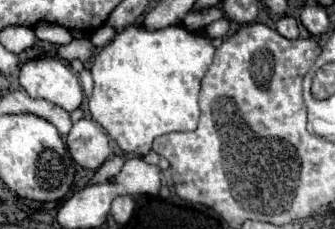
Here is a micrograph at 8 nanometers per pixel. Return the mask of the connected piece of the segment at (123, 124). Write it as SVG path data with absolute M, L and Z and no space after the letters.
M144 25L126 27L94 57L90 71L94 79L94 91L88 99L94 121L98 121L128 155L146 155L152 149L152 141L160 135L172 131L194 131L200 117L200 83L206 75L206 69L210 67L210 61L214 59L214 53L216 47L212 45L212 37L204 33L192 33L184 25L170 25L166 29L154 31L146 29Z

